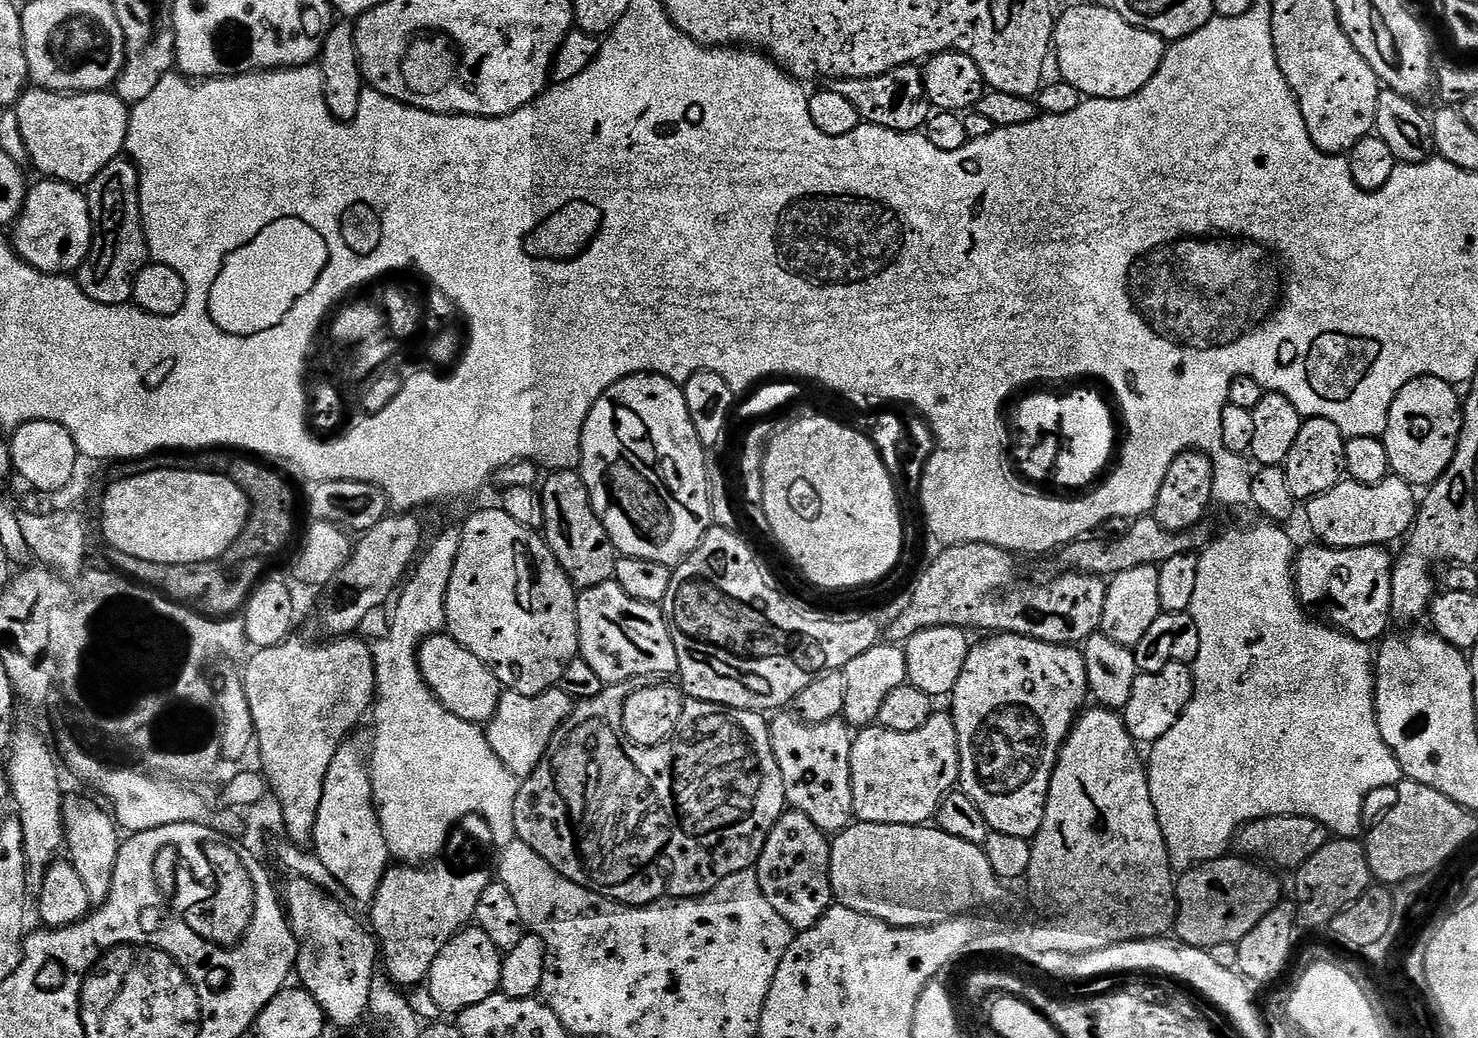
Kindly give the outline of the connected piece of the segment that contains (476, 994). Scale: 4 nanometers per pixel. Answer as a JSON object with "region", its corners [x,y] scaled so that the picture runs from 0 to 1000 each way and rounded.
{"region":[[[317,892],[308,898],[299,911],[294,931],[290,935],[288,955],[296,965],[300,977],[310,977],[318,969],[323,969],[328,961],[338,955],[341,922],[337,911],[329,904],[325,894]]]}

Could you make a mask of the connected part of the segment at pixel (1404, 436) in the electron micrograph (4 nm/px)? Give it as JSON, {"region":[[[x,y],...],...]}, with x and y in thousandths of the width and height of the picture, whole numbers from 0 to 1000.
{"region":[[[960,362],[958,366],[951,368],[951,372],[946,376],[938,403],[938,414],[935,417],[938,437],[944,458],[948,459],[956,468],[968,468],[971,462],[976,461],[978,449],[981,449],[984,441],[984,430],[986,430],[986,416],[989,414],[988,388],[988,379],[983,371],[970,362]]]}

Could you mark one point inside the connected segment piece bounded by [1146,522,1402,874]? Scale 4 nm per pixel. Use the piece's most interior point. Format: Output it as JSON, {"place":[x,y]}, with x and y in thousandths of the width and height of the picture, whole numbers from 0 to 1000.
{"place":[867,696]}

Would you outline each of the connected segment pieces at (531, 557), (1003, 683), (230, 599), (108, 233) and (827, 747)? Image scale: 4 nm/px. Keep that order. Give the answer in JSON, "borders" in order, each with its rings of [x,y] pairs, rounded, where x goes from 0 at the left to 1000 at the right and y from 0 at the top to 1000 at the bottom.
{"borders":[[[[340,488],[327,489],[325,493],[321,494],[311,509],[310,538],[307,541],[307,553],[304,553],[304,565],[302,572],[302,595],[303,596],[302,609],[315,626],[318,626],[318,630],[321,630],[321,634],[323,634],[327,640],[330,641],[330,644],[336,651],[343,666],[350,667],[354,671],[363,671],[377,662],[380,653],[380,645],[383,645],[383,642],[386,642],[386,638],[390,635],[392,626],[392,608],[390,594],[390,573],[390,564],[387,562],[383,549],[380,549],[378,538],[375,538],[370,520],[365,513],[360,513],[356,507],[348,503],[348,499],[345,499],[345,495],[342,495]]],[[[685,609],[671,611],[668,615],[669,617],[666,617],[664,620],[658,619],[656,623],[654,642],[651,642],[651,649],[648,652],[648,657],[643,669],[643,675],[644,674],[643,689],[648,707],[648,723],[650,724],[650,750],[648,755],[652,764],[655,766],[662,780],[664,781],[664,787],[668,793],[671,801],[686,803],[686,807],[698,810],[702,803],[702,800],[705,796],[705,788],[708,784],[710,753],[713,746],[714,732],[717,730],[720,718],[720,712],[725,704],[725,698],[728,697],[732,683],[734,681],[733,673],[735,675],[737,671],[736,654],[735,653],[735,638],[733,637],[733,627],[728,622],[702,618],[700,615],[694,615]]],[[[120,432],[112,434],[110,442],[110,450],[112,451],[127,451],[129,455],[147,455],[149,459],[155,459],[168,478],[169,487],[168,505],[162,520],[159,520],[153,530],[153,534],[141,543],[93,545],[93,540],[88,538],[88,534],[79,532],[77,536],[79,543],[78,546],[85,556],[101,567],[110,567],[120,576],[126,576],[127,580],[133,581],[145,595],[154,594],[152,593],[154,590],[162,591],[171,573],[171,567],[177,562],[176,550],[178,549],[179,543],[183,542],[186,536],[191,535],[192,527],[197,522],[198,515],[200,513],[200,474],[186,455],[187,454],[186,450],[160,434]]],[[[87,152],[74,156],[59,178],[62,215],[62,240],[53,263],[53,277],[65,295],[84,295],[89,289],[91,272],[101,253],[100,226],[95,209],[95,164]]],[[[533,688],[522,691],[520,706],[526,742],[529,742],[532,774],[538,781],[545,784],[558,803],[570,802],[578,790],[578,765],[575,757],[577,702],[568,692],[548,697],[541,689],[530,689]]]]}

